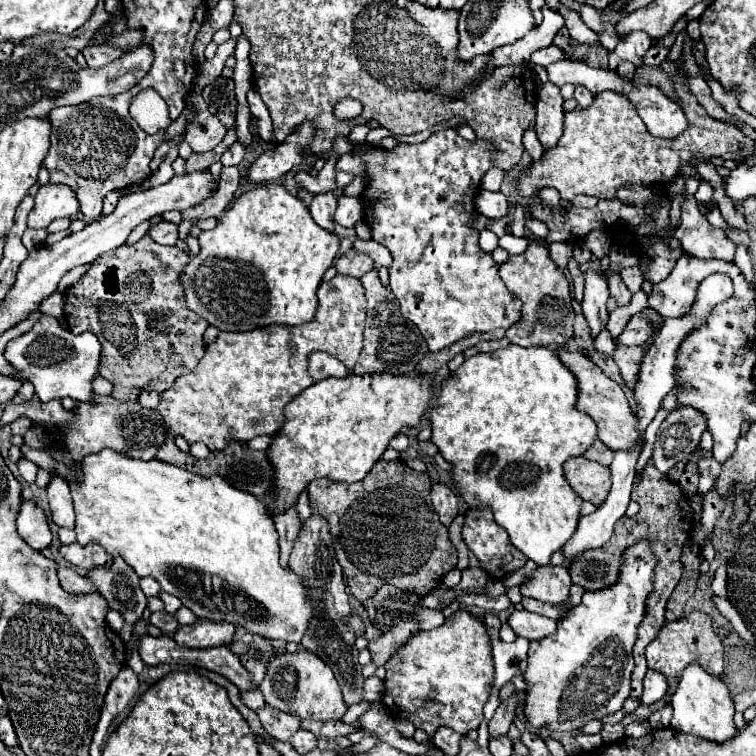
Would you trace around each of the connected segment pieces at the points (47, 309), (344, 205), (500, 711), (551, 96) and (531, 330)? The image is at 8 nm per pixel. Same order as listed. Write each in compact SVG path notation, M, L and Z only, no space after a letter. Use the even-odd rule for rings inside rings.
M52 293L52 297L44 299L44 303L40 303L40 311L52 317L62 317L64 315L64 297L62 293Z
M342 195L338 199L336 223L340 223L342 227L354 227L358 221L362 221L362 199Z
M518 693L510 695L506 701L498 705L494 717L488 721L488 731L492 737L508 733L508 727L512 725L512 719L516 715L516 707L518 707Z
M544 83L536 101L536 135L544 149L556 147L556 141L562 135L564 109L562 95L554 83Z
M528 239L528 247L520 255L510 255L504 265L500 265L500 277L504 285L522 299L522 317L518 325L512 325L506 331L506 337L510 343L520 347L554 347L554 345L566 345L572 339L572 325L574 325L574 309L572 309L572 297L570 287L562 271L552 263L548 257L546 243L542 239Z

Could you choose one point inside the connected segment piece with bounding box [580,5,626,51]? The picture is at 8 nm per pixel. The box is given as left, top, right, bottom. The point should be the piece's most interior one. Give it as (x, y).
(603, 24)

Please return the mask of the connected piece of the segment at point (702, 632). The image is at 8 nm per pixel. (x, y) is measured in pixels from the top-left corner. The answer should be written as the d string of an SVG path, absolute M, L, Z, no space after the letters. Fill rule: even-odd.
M692 611L684 619L676 621L666 621L664 627L660 629L658 637L646 647L646 661L650 669L656 669L668 677L670 683L670 693L676 689L678 679L684 671L684 667L692 661L700 661L712 675L722 675L724 669L724 641L712 627L712 617L704 611Z

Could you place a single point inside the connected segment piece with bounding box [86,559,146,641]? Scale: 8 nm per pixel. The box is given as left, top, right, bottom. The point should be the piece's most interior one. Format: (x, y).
(118, 583)

